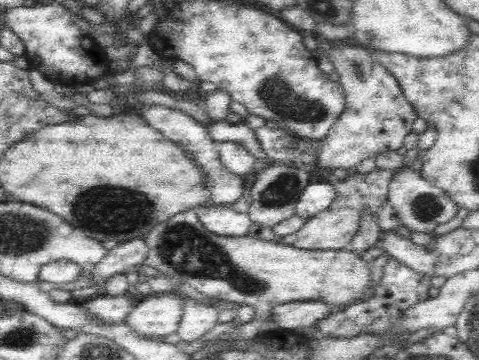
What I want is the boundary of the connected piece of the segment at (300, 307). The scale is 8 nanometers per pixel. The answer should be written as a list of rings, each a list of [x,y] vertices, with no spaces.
[[[322,299],[293,301],[275,306],[271,311],[272,321],[275,327],[298,331],[327,317],[333,306]]]

